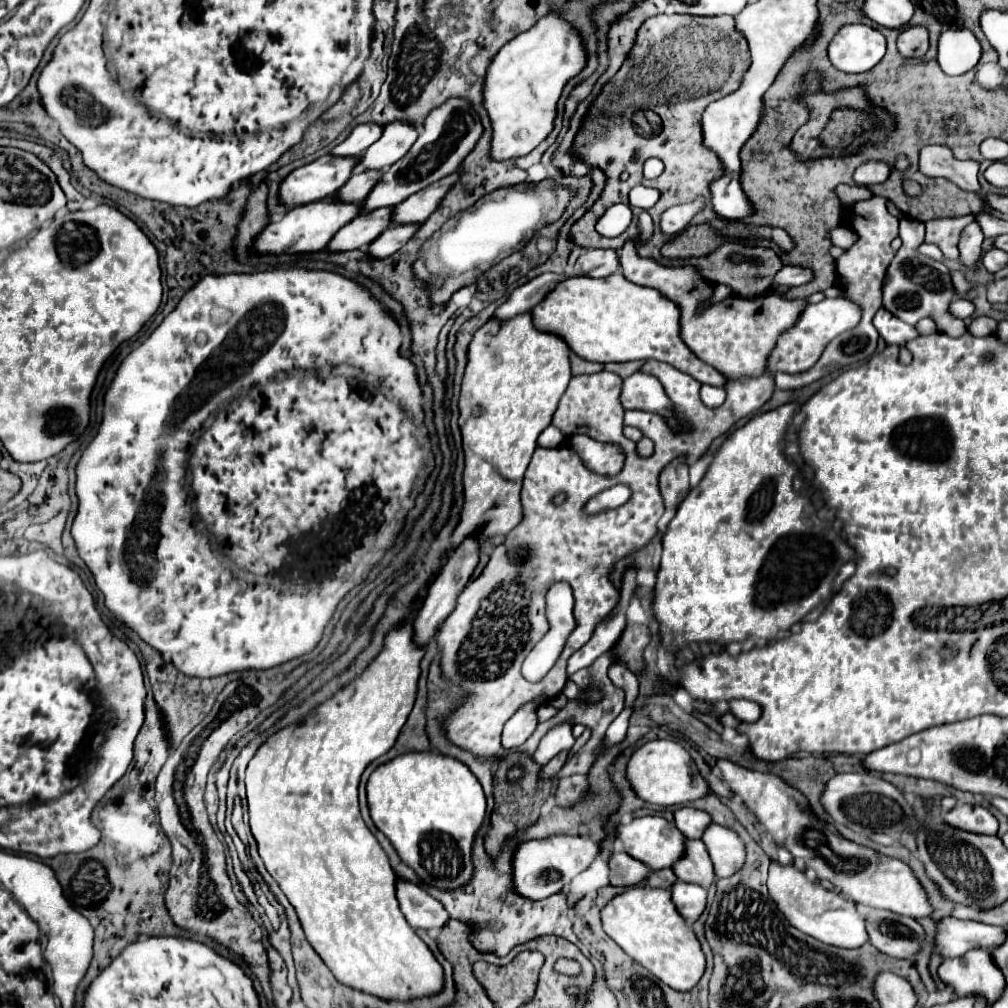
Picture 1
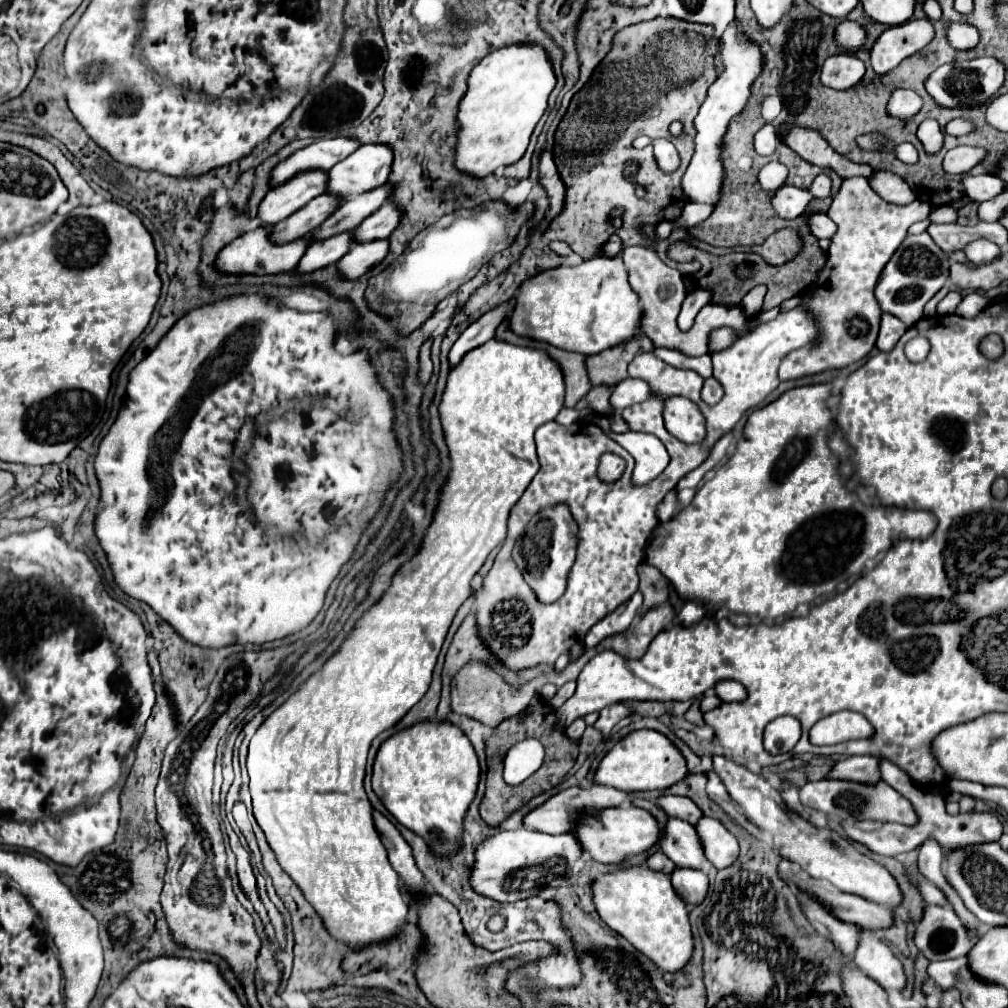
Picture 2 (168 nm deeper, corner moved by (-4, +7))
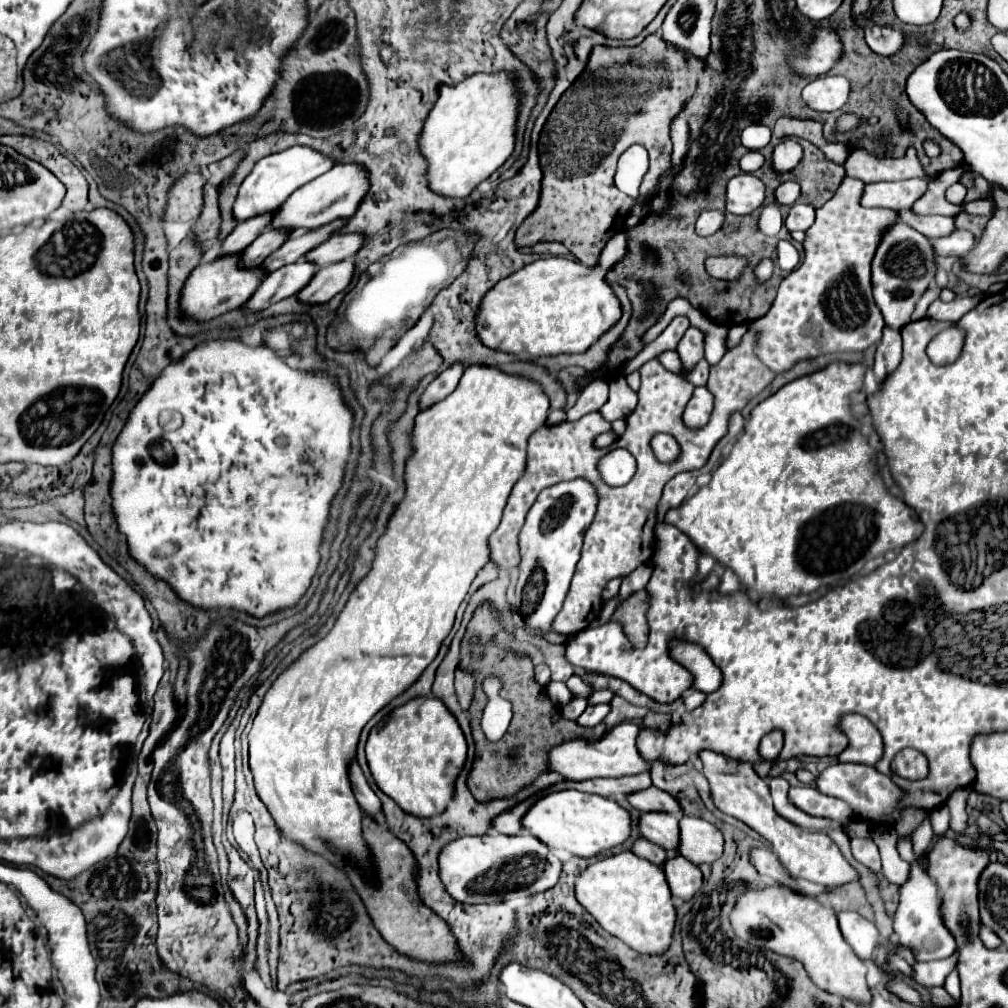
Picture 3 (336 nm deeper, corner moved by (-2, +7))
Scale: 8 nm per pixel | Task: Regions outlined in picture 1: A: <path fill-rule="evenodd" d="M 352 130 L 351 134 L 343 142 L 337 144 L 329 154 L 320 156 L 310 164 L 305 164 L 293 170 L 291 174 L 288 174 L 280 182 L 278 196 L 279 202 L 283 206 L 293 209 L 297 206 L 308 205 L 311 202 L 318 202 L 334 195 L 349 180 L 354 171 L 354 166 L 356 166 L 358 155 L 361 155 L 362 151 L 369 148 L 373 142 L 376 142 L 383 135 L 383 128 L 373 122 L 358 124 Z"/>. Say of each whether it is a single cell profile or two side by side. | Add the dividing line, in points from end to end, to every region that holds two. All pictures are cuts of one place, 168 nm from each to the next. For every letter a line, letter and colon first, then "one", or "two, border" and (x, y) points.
A: two, border (329, 153), (338, 157), (357, 157)

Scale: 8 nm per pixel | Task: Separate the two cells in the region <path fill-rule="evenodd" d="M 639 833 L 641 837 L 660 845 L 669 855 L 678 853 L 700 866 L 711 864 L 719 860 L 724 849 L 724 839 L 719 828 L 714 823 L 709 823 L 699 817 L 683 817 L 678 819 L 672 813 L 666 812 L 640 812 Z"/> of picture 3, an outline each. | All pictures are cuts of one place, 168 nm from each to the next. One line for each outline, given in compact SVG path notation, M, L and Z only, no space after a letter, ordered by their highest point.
M640 812L641 837L660 845L669 855L678 852L679 819L666 812Z
M699 817L679 818L678 855L700 866L719 860L724 839L719 828Z

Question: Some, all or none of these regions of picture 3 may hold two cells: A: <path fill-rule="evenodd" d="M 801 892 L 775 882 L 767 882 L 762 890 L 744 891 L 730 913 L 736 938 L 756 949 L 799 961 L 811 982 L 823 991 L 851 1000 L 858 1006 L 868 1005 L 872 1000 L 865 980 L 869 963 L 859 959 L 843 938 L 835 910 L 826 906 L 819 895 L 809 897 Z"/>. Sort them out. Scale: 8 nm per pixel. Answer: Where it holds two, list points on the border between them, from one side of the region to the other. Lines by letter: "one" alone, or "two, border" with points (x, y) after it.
A: one

